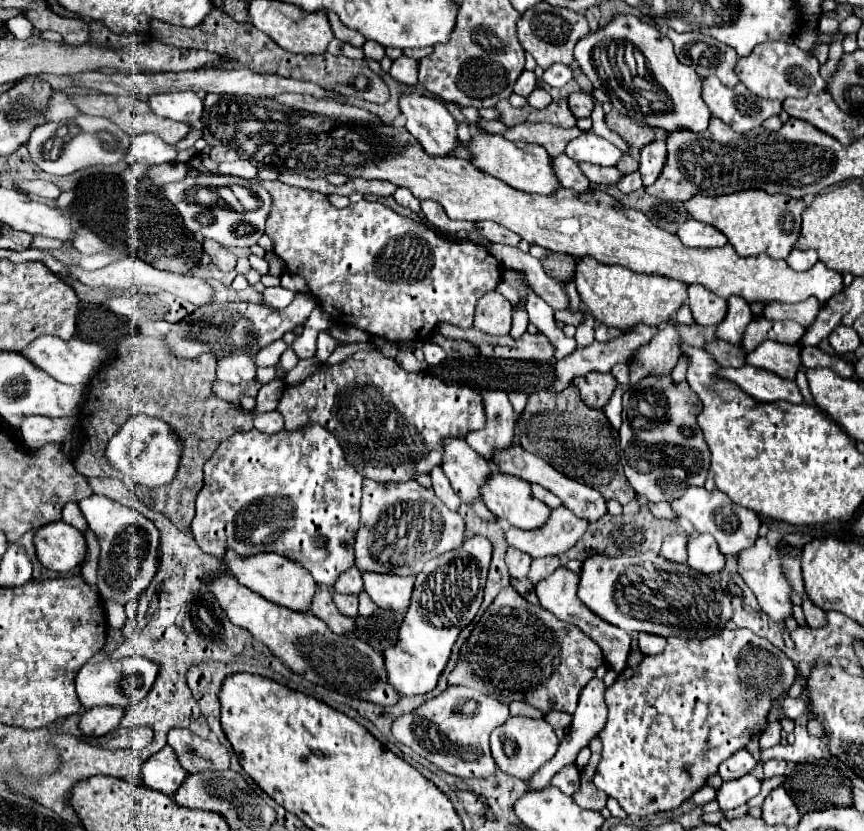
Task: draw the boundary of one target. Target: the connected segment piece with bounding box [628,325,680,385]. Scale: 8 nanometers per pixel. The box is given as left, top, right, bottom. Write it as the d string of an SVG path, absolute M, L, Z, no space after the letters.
M664 325L664 329L660 329L660 333L648 345L638 349L630 357L628 361L630 385L642 381L642 377L648 377L648 375L670 373L680 357L678 343L680 343L680 337L676 329L672 325Z

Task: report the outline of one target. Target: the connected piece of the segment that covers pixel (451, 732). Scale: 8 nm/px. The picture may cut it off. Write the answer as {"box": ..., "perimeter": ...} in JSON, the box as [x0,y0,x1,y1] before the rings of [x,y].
{"box":[392,687,508,777],"perimeter":[[[448,687],[442,695],[436,695],[416,707],[410,713],[400,715],[392,723],[392,735],[420,757],[438,765],[456,777],[490,777],[496,771],[490,755],[488,737],[494,727],[508,719],[508,705],[488,697],[470,687]]]}

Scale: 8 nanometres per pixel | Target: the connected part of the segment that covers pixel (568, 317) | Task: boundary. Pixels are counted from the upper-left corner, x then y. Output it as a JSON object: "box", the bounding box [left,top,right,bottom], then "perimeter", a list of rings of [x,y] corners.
{"box":[554,311,584,327],"perimeter":[[[554,311],[554,317],[556,317],[556,321],[562,321],[566,325],[574,325],[574,327],[580,327],[584,321],[584,317],[580,313],[570,313],[570,311],[566,311],[566,313]]]}

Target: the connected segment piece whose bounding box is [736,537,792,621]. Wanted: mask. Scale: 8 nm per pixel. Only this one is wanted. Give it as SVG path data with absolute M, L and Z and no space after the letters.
M760 537L750 549L744 549L738 553L738 573L744 579L744 583L752 589L756 595L762 611L766 611L772 619L782 621L788 613L792 613L792 603L790 603L790 585L786 583L782 575L782 565L780 565L780 555L778 551L766 541L766 537Z

